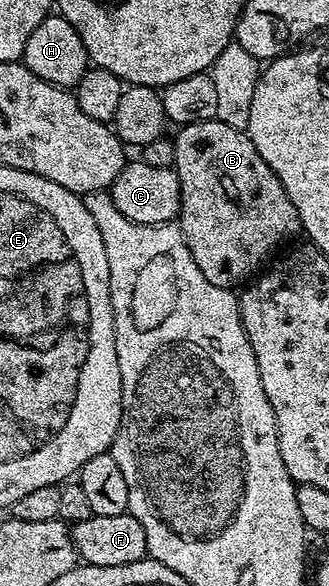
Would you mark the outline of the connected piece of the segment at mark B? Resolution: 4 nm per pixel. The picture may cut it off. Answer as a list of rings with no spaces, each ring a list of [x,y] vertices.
[[[218,119],[205,123],[184,125],[174,134],[175,173],[179,176],[179,215],[177,224],[197,263],[198,270],[209,283],[223,288],[236,288],[240,281],[246,282],[259,270],[261,263],[281,244],[299,233],[301,226],[293,199],[285,195],[281,179],[257,155],[253,139],[244,130],[229,127]]]

